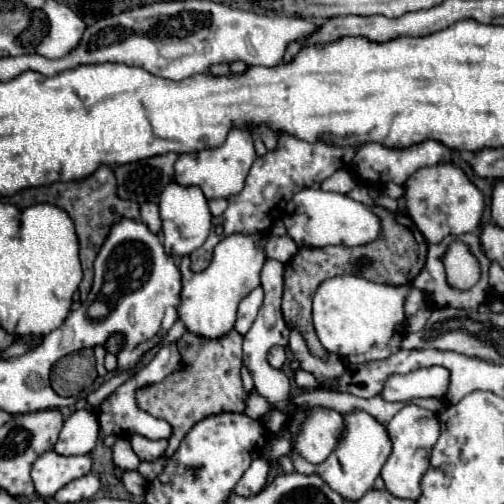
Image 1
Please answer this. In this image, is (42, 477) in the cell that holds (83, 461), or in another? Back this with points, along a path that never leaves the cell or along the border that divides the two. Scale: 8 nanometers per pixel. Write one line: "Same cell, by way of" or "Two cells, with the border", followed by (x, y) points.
Same cell, by way of (74, 465), (60, 479), (47, 473)

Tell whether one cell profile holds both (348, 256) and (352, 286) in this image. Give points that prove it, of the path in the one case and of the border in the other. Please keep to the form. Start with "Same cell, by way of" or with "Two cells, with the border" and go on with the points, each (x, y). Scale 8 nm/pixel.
Two cells, with the border (326, 352), (315, 333), (312, 316), (312, 300), (318, 286), (323, 281), (337, 275), (358, 275), (375, 283), (391, 285), (412, 284)

